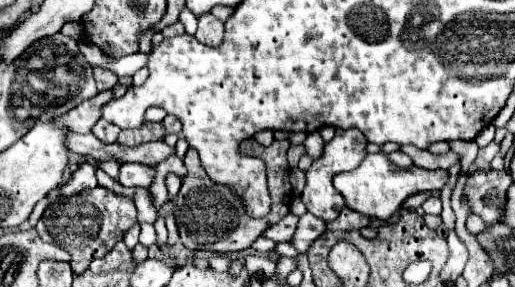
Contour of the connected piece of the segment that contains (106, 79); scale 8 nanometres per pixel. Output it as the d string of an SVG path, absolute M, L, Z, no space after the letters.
M94 68L94 78L96 78L96 84L98 84L100 92L114 88L114 84L118 82L118 78L110 70L102 70L102 68Z

